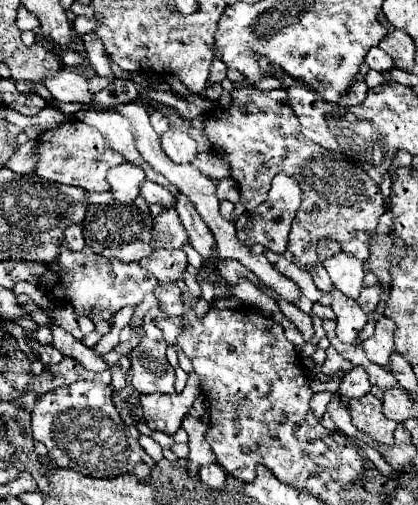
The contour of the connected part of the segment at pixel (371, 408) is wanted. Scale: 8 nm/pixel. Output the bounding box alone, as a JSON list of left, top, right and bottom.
[346,395,396,445]

